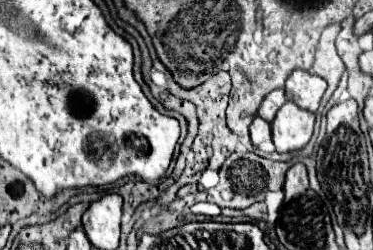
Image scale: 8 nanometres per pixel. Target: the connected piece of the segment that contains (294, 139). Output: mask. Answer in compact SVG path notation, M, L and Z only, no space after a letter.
M286 101L272 121L272 141L278 153L302 149L314 131L314 113L306 113L296 103Z

